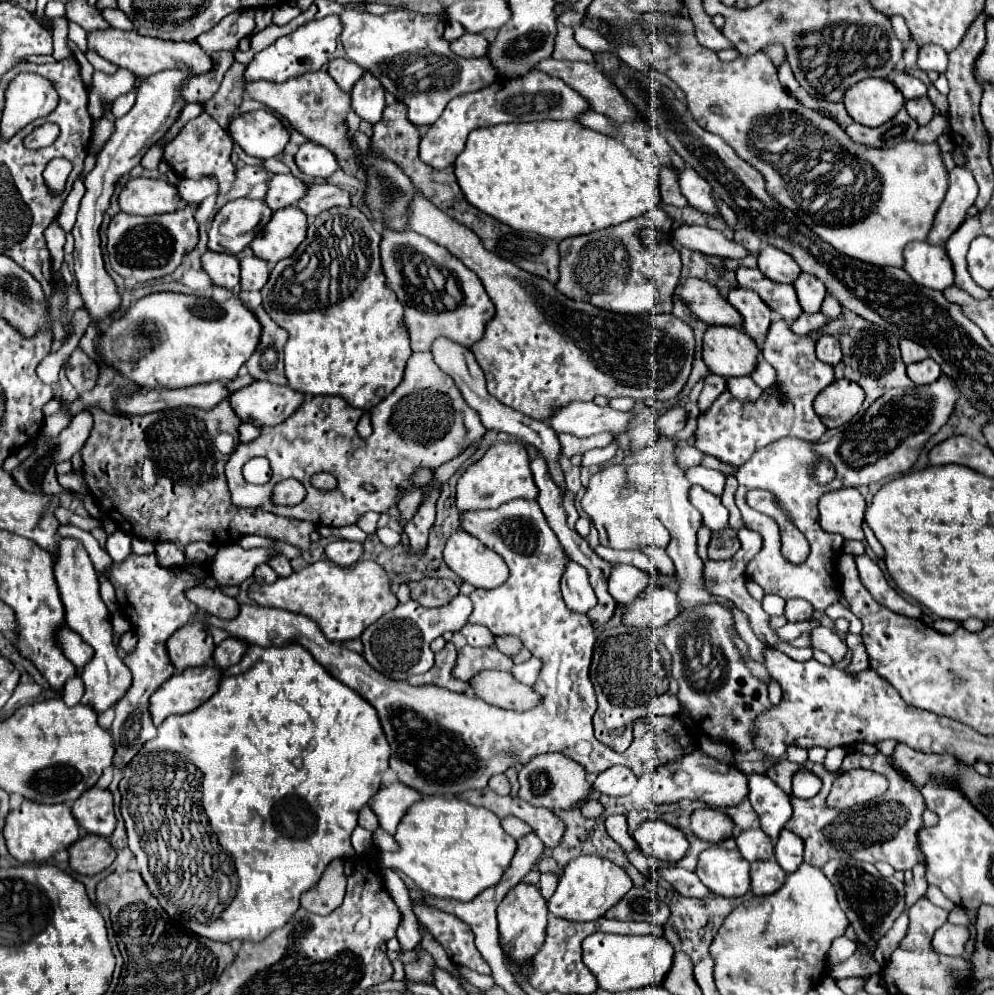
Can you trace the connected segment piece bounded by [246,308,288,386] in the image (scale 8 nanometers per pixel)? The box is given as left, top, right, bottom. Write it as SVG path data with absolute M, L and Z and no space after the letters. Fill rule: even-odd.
M262 308L256 310L256 318L262 324L262 336L256 352L246 362L248 374L254 380L266 380L276 386L284 386L284 344L288 332L276 322L272 322L272 318L268 318L268 314Z

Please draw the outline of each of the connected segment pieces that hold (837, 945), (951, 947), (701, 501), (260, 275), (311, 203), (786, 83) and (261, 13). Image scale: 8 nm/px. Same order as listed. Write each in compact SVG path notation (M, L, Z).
M840 936L832 942L832 948L828 952L828 960L834 964L834 962L844 962L852 952L856 950L856 944L854 940L846 938L846 936Z
M944 924L940 930L936 930L932 938L932 948L936 948L938 954L948 954L948 956L962 956L964 954L964 944L968 940L970 932L966 926L954 926L954 924Z
M694 484L692 490L688 490L688 498L690 498L692 506L696 506L700 510L702 520L710 530L720 532L720 530L728 528L728 510L722 506L718 496L712 496L702 486Z
M256 256L240 260L240 288L262 290L268 280L268 264Z
M312 184L308 188L308 194L296 202L296 206L306 214L306 216L318 216L320 212L334 208L334 206L350 206L348 202L348 192L340 190L338 186L332 184Z
M784 62L784 66L780 66L778 68L778 78L780 78L780 84L786 88L786 90L790 90L790 92L794 92L800 84L796 82L796 78L792 76L792 70L790 70L790 66Z
M258 8L258 10L256 10L256 28L252 30L250 36L258 34L260 30L264 30L264 28L270 26L270 24L272 24L272 10L270 10L270 8Z

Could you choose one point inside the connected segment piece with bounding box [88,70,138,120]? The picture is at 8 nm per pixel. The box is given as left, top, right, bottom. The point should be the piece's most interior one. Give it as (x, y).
(104, 87)

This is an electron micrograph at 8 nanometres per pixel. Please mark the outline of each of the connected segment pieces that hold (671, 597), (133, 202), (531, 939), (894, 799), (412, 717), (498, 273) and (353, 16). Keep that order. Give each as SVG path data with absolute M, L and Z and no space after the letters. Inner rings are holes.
M652 584L622 612L622 624L632 628L660 628L680 612L678 596L670 588Z
M138 176L138 178L130 178L122 192L118 194L118 206L122 212L126 214L140 214L140 216L154 216L154 214L166 214L166 212L174 212L178 210L182 198L180 194L176 194L176 186L164 182L164 180L158 180L158 178L144 178L144 176Z
M518 884L514 886L506 898L498 906L498 932L500 932L500 946L506 952L508 960L518 968L518 972L528 978L528 962L536 956L536 950L544 944L546 938L546 900L540 896L538 886Z
M850 752L850 754L846 754L840 772L848 772L852 768L870 768L888 778L888 790L880 798L878 808L850 808L850 810L828 808L826 798L828 798L830 786L838 774L826 772L822 764L814 764L808 760L800 768L798 764L782 758L782 760L774 762L774 766L770 766L768 776L786 794L792 794L792 778L798 770L808 770L822 780L822 790L816 796L812 796L812 798L794 798L792 796L794 814L788 820L786 830L798 834L804 840L804 862L822 868L832 858L852 856L856 860L864 860L864 862L872 862L872 864L888 862L894 870L910 870L918 860L924 858L916 850L916 834L922 828L922 812L926 810L920 790L916 790L912 786L912 782L898 768L894 768L890 764L888 756L884 756L884 754L866 756L862 752Z
M516 498L496 510L460 512L460 528L500 554L510 568L510 576L502 586L494 590L478 588L470 594L470 600L474 602L470 622L488 626L496 636L518 636L532 656L538 656L544 662L534 684L534 690L542 694L542 704L532 710L502 710L476 696L450 692L438 686L416 688L408 682L390 680L376 672L362 654L326 640L318 624L302 614L242 604L238 618L226 622L208 616L208 626L226 630L256 646L286 646L290 642L304 646L334 678L344 682L376 708L392 748L390 768L398 774L402 784L424 796L454 796L470 788L484 788L490 776L504 772L512 764L526 764L530 758L544 752L560 752L582 764L588 774L600 774L622 764L636 776L642 776L694 748L688 730L676 716L638 718L632 724L634 740L622 754L594 738L592 716L598 704L588 670L596 632L584 614L570 612L562 600L560 578L570 558L564 554L552 528L546 524L536 500Z
M416 192L416 198L412 198L412 206L408 206L408 230L414 230L430 238L432 242L444 246L460 262L472 268L472 272L482 280L490 300L494 302L496 316L492 318L492 322L488 322L484 338L472 346L472 354L476 356L480 368L484 370L488 392L502 404L534 420L542 420L548 418L552 408L556 406L560 408L570 400L588 402L600 394L604 398L630 396L634 400L656 398L664 402L674 398L686 384L694 360L694 334L692 328L686 322L678 320L676 316L672 314L658 316L652 312L644 316L644 326L642 326L640 316L606 312L596 306L590 306L588 302L568 300L548 280L528 274L520 270L516 264L488 252L482 246L480 238L472 234L472 230L468 230L464 224L456 222L442 210L436 210L436 206L432 206L432 202L426 202L426 198L420 192Z
M342 12L340 14L344 32L340 36L344 50L352 62L362 66L364 70L372 72L386 90L392 90L398 100L402 100L408 108L408 118L420 126L420 124L434 124L440 114L444 112L446 104L466 92L480 90L484 86L490 86L498 80L496 66L492 66L492 60L488 56L466 60L456 56L450 50L448 40L444 40L444 20L438 16L424 16L424 14L408 14L408 12L386 12L384 16L372 16L366 12Z

